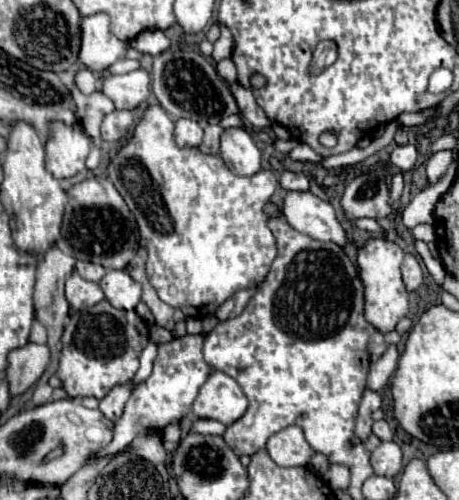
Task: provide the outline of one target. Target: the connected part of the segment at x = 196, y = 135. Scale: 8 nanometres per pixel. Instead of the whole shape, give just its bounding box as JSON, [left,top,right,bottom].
[174,120,204,146]

